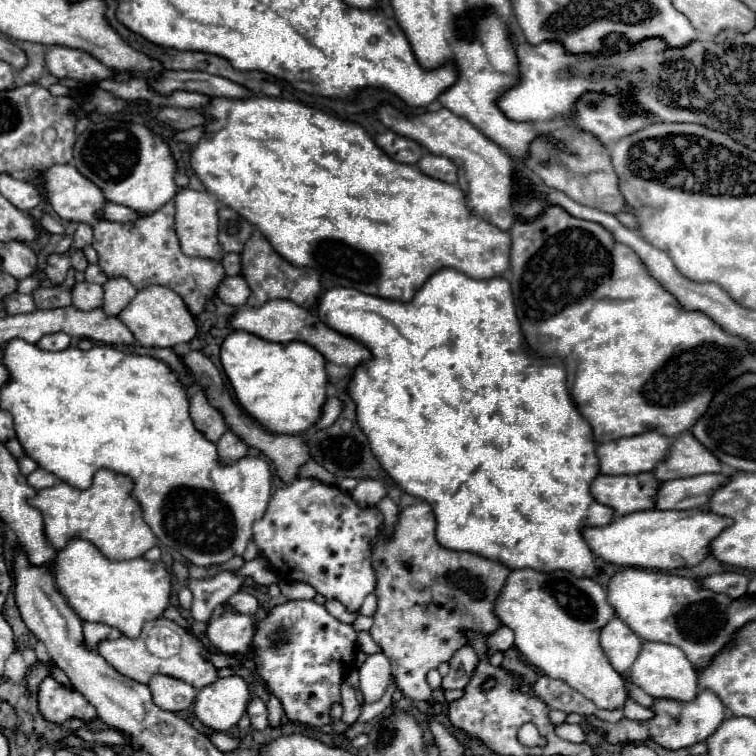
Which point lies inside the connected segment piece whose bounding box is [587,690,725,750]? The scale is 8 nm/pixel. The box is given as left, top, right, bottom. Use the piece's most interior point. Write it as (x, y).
(676, 724)

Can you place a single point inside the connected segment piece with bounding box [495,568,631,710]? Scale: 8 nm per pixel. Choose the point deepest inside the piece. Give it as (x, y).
(557, 618)

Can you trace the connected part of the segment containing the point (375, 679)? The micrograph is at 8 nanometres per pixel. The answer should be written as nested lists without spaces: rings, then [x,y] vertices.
[[[371,654],[367,656],[367,660],[361,664],[359,672],[359,686],[361,686],[361,694],[365,698],[367,704],[377,702],[389,682],[391,682],[391,666],[389,666],[389,658],[385,654]]]

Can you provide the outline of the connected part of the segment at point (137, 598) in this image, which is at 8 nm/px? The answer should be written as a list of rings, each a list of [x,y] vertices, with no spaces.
[[[73,538],[73,542],[57,554],[55,582],[81,620],[115,626],[127,638],[139,638],[143,624],[157,620],[167,610],[173,590],[171,574],[163,562],[151,562],[147,558],[115,562],[81,538]]]

